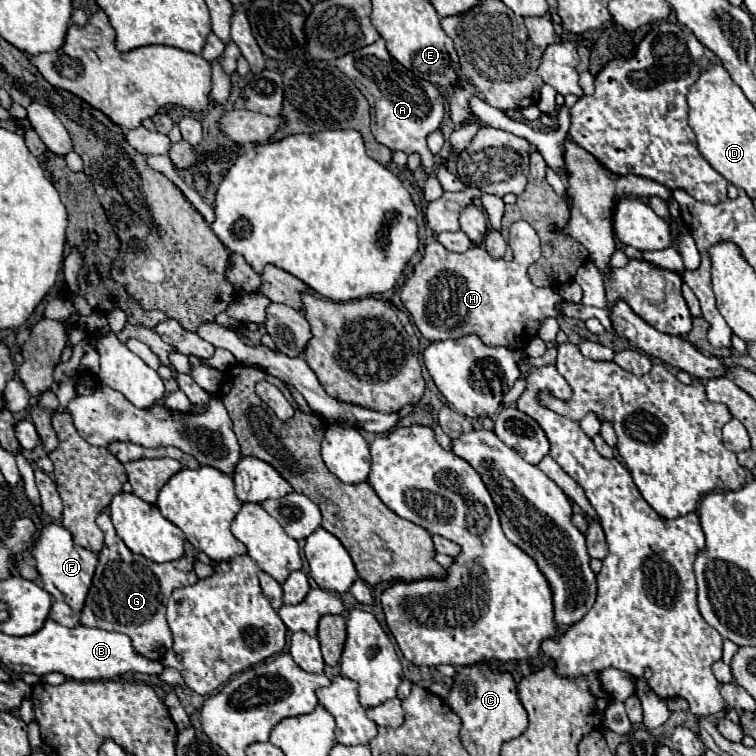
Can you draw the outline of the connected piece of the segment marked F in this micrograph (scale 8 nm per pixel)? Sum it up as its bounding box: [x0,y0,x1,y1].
[33,523,97,611]

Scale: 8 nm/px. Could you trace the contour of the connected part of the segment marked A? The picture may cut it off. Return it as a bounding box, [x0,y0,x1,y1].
[337,39,445,173]

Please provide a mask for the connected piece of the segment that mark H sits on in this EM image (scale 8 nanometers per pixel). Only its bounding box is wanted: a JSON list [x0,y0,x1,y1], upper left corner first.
[401,241,561,349]

